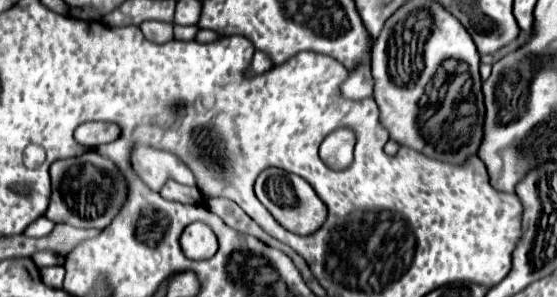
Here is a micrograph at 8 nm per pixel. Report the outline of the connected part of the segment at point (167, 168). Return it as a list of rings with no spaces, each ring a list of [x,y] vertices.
[[[139,147],[133,155],[133,167],[141,175],[141,179],[153,189],[159,191],[169,179],[181,183],[181,185],[193,185],[195,177],[175,155],[167,151],[155,151],[153,147]]]

